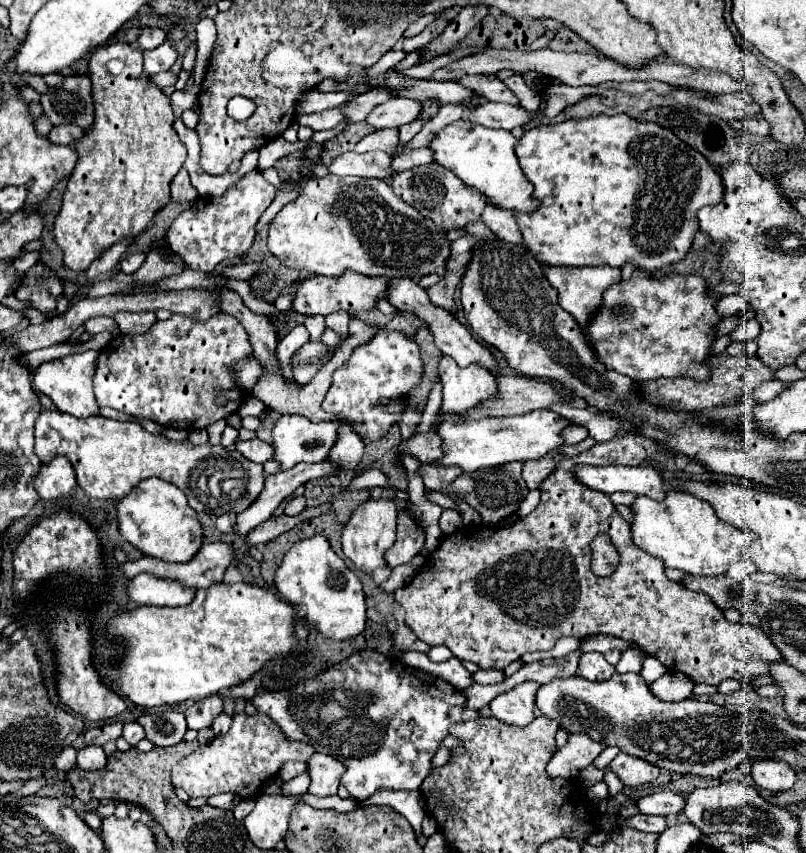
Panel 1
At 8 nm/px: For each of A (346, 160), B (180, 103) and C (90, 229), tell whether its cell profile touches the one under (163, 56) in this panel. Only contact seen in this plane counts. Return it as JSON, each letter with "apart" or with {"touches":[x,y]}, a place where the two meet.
{"A":"apart","B":"apart","C":{"touches":[142,65]}}

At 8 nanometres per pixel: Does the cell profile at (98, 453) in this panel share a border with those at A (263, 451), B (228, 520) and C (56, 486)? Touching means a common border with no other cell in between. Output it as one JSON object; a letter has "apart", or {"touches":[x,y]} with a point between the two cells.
{"A":{"touches":[247,457]},"B":{"touches":[227,513]},"C":{"touches":[68,461]}}

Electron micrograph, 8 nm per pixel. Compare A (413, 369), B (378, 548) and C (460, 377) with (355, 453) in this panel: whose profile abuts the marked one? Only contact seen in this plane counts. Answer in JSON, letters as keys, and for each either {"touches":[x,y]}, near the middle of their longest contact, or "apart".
{"A":{"touches":[351,427]},"B":"apart","C":"apart"}

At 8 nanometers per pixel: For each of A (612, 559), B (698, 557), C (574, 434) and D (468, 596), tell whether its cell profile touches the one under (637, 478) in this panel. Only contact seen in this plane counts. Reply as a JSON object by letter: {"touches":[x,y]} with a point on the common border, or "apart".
{"A":"apart","B":{"touches":[652,497]},"C":"apart","D":{"touches":[599,466]}}

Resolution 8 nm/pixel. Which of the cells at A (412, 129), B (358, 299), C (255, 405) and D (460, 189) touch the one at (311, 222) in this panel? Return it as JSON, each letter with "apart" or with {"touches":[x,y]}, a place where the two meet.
{"A":"apart","B":{"touches":[356,273]},"C":"apart","D":{"touches":[415,208]}}

